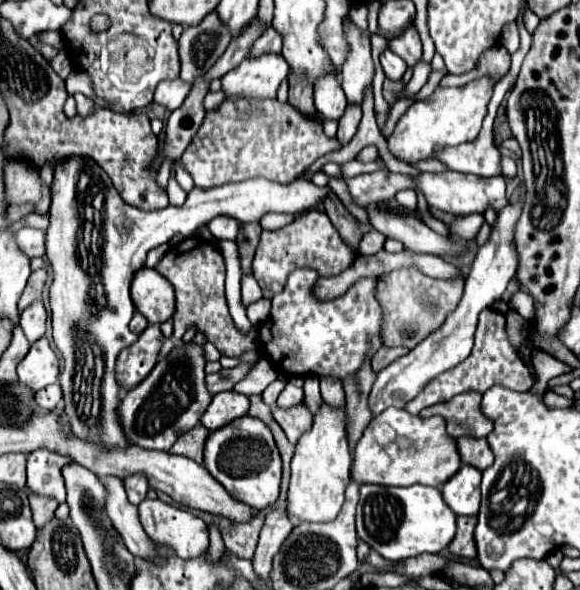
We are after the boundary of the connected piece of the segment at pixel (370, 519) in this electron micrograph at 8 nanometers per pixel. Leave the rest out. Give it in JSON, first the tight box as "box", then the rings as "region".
{"box":[356,484,456,562],"region":[[[414,484],[408,488],[394,486],[360,486],[360,502],[356,508],[358,536],[382,558],[398,562],[418,554],[438,554],[456,534],[456,514],[446,506],[438,488]]]}

